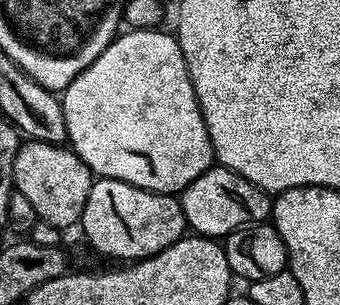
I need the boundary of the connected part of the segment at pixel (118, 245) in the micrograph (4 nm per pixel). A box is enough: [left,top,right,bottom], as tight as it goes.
[80,179,185,262]

